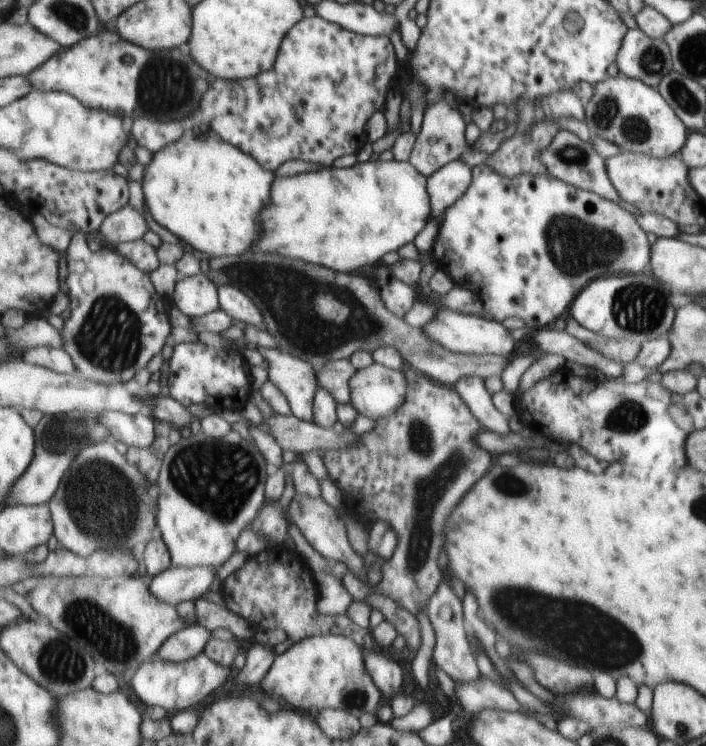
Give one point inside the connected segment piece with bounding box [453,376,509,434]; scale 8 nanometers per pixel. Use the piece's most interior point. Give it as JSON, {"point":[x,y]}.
{"point":[472,391]}

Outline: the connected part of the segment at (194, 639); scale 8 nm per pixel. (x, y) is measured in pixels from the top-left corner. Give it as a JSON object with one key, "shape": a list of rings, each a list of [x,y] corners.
{"shape":[[[195,623],[171,636],[158,656],[167,662],[185,662],[201,653],[209,639],[210,631]]]}

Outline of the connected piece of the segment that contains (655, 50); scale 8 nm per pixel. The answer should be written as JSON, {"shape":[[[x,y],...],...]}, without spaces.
{"shape":[[[629,29],[629,32],[625,32],[620,50],[617,51],[615,66],[623,76],[640,80],[649,85],[649,88],[657,89],[661,79],[672,71],[671,50],[663,39],[653,39],[642,29]]]}

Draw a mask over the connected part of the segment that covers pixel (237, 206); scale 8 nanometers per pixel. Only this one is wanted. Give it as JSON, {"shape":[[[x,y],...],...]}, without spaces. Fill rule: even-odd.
{"shape":[[[185,138],[153,152],[141,188],[152,218],[191,248],[207,256],[239,256],[259,240],[259,212],[269,204],[274,173],[225,141]]]}

